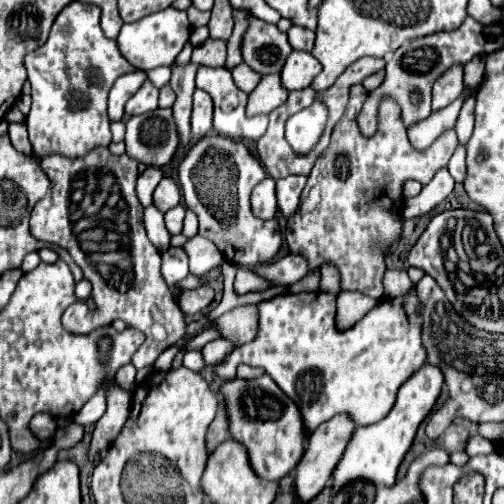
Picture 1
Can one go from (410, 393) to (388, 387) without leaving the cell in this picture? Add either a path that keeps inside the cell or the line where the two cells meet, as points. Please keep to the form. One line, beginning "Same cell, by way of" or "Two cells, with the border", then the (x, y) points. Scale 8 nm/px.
Two cells, with the border (357, 426), (371, 426), (372, 423), (380, 422), (380, 419), (388, 415), (392, 407), (394, 407), (394, 403), (396, 403), (400, 387), (427, 362)

